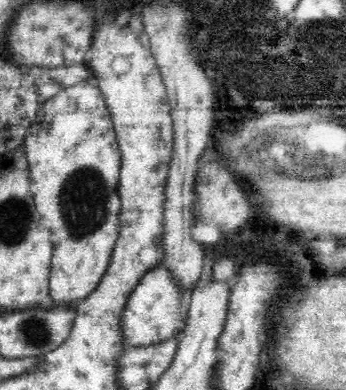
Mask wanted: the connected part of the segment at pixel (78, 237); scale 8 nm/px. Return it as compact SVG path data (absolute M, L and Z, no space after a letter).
M81 83L77 84L77 86L66 88L65 90L59 91L55 96L52 96L47 102L41 105L39 112L36 112L35 122L29 125L24 138L23 146L26 157L28 158L30 179L32 180L31 191L35 204L39 206L38 212L41 212L41 224L47 226L51 230L51 236L53 236L52 243L54 252L52 253L49 296L52 298L54 305L73 305L73 302L75 304L76 301L88 297L99 286L111 263L116 240L120 233L120 220L118 216L120 215L121 201L119 199L120 194L118 193L118 182L120 179L122 156L110 112L106 106L107 103L97 83Z

